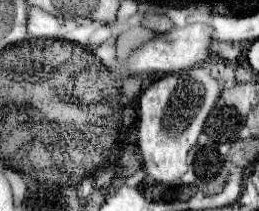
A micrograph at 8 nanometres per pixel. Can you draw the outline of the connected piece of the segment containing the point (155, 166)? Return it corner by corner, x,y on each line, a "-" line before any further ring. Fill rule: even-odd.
198,65
186,73
170,73
162,79
154,81
142,95
140,95
140,123
138,123
138,145
144,161
144,169
150,177
158,183
166,185
180,185
182,173
188,169
186,149
190,149
190,141
198,141
198,129
194,129
194,121
202,121
202,109
206,109
206,101
218,101
222,93
220,83
210,75
208,65

